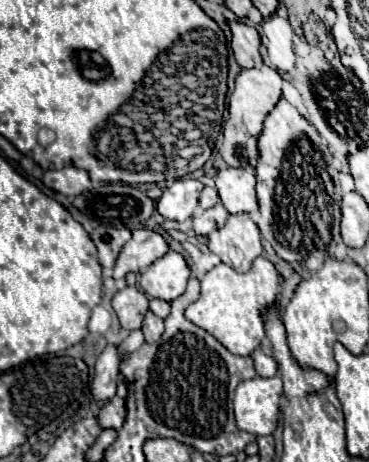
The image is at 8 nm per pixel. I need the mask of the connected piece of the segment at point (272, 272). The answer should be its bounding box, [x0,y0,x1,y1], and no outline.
[185,257,279,355]

